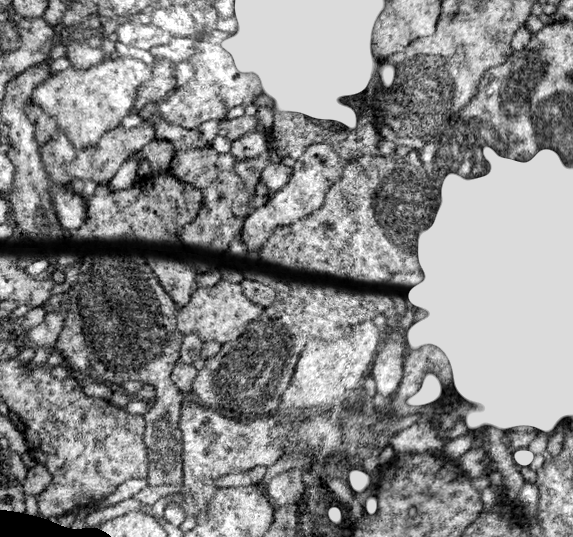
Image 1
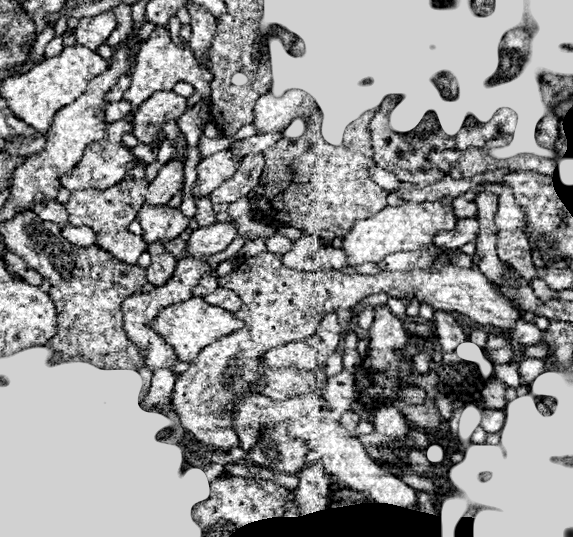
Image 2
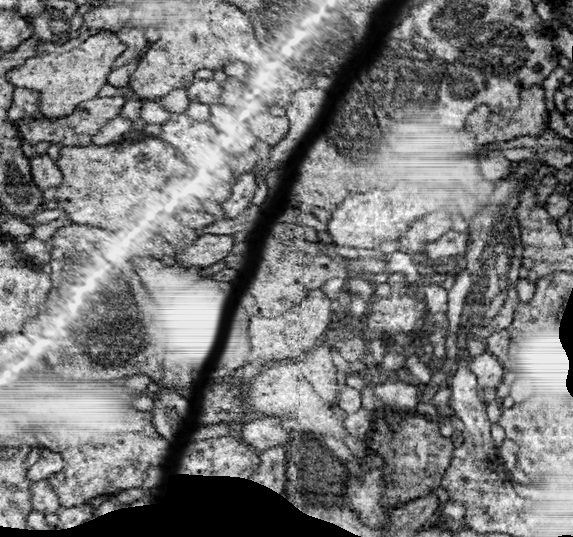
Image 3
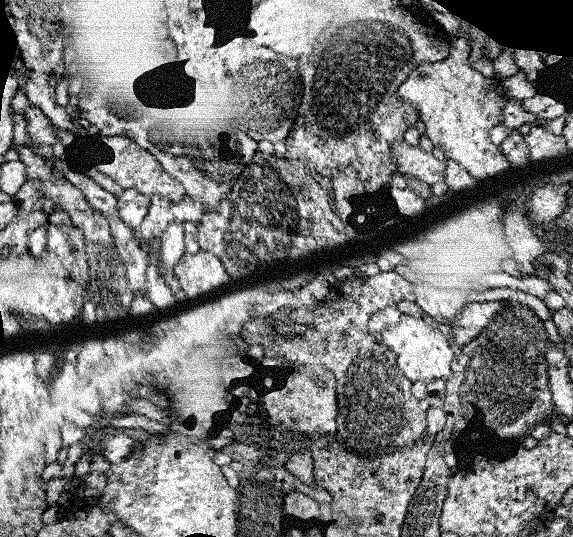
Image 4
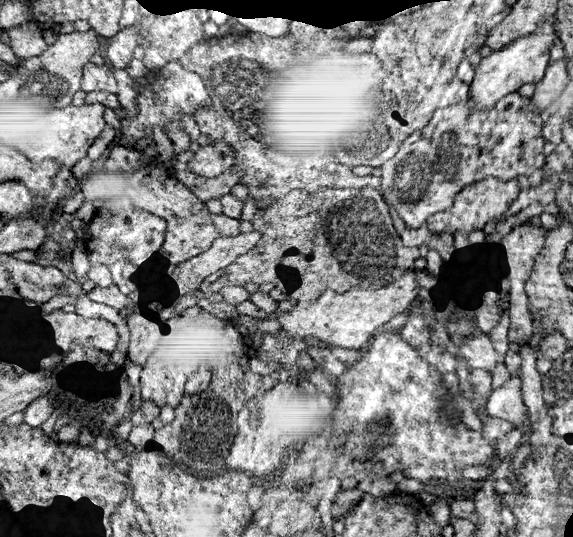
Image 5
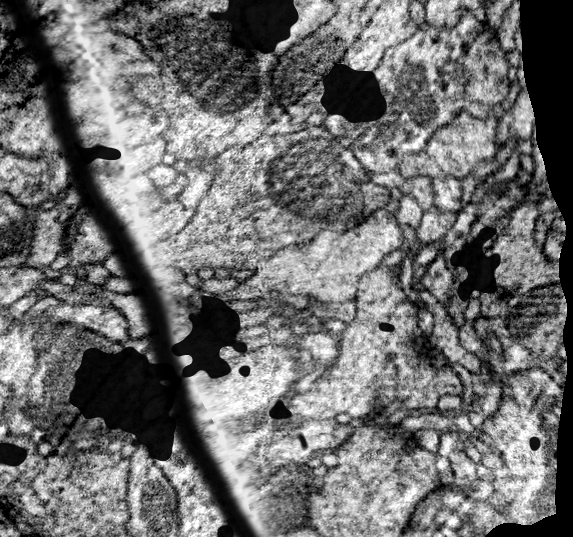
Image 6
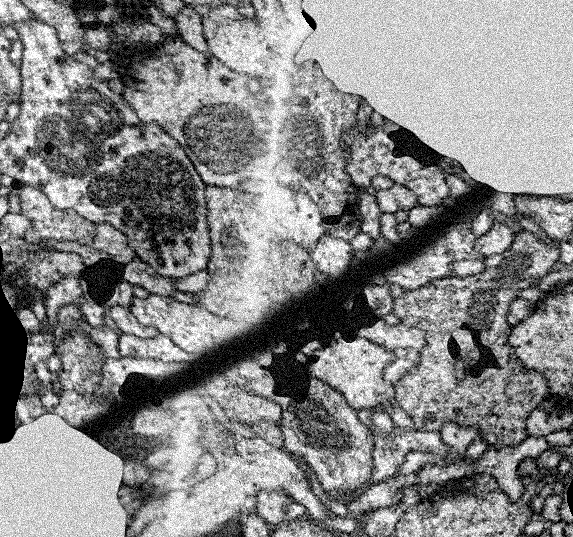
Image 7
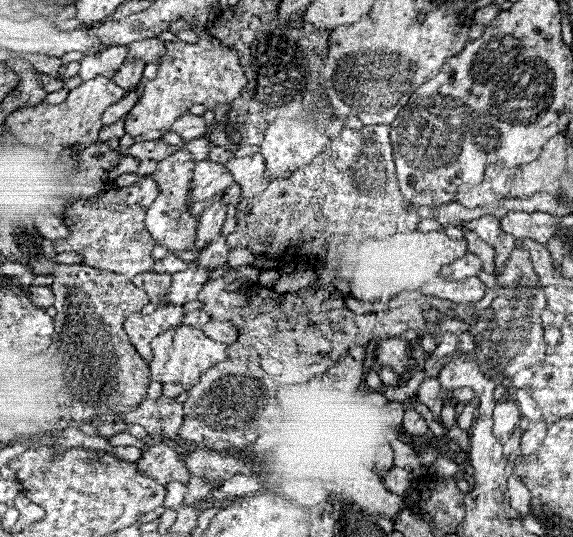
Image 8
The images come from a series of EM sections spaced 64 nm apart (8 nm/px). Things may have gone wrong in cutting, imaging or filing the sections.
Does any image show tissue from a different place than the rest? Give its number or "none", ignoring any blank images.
none

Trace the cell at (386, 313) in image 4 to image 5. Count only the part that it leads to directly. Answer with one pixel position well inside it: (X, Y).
(202, 378)

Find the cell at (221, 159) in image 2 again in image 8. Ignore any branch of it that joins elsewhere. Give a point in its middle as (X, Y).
(211, 224)

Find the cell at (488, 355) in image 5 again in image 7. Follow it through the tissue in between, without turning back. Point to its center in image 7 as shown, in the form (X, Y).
(163, 350)

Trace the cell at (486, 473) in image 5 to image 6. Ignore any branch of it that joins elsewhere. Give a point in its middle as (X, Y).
(448, 403)

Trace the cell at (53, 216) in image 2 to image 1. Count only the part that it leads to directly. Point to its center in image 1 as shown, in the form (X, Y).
(70, 208)

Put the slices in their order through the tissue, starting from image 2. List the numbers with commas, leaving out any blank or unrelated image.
2, 7, 8, 3, 1, 4, 6, 5

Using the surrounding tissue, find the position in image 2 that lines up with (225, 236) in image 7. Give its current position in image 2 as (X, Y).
(363, 145)

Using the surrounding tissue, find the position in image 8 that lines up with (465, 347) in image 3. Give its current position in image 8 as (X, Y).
(487, 393)

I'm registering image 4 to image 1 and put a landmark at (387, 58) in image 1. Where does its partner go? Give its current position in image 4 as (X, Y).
(294, 53)

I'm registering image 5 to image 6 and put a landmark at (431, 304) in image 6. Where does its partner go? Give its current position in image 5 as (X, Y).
(457, 360)

